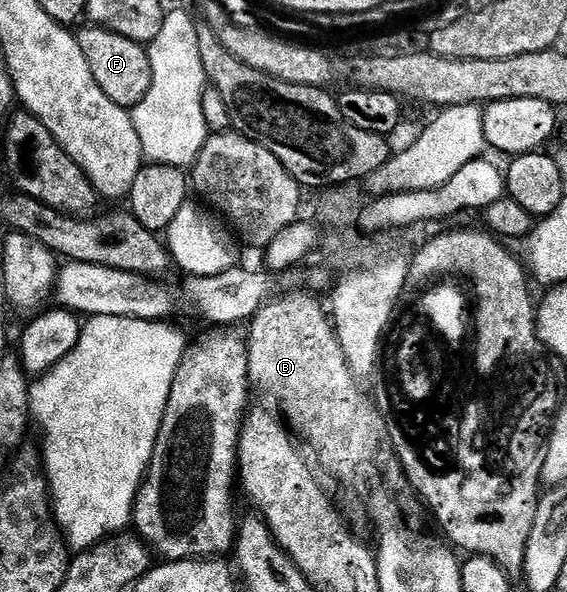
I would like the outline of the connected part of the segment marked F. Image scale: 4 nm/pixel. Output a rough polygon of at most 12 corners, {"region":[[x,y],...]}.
{"region":[[88,24],[74,46],[114,104],[142,101],[152,73],[141,43]]}

